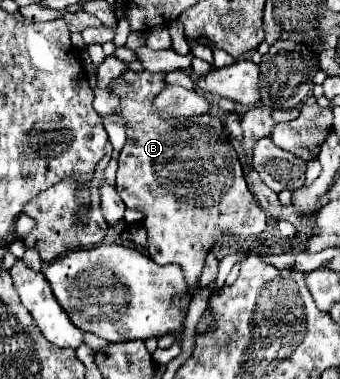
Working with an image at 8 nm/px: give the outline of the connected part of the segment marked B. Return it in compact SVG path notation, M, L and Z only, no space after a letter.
M132 72L118 76L112 84L112 90L120 98L118 114L128 120L128 142L124 144L118 158L118 174L116 186L118 194L124 200L126 208L140 210L144 216L144 228L148 230L149 257L159 265L180 264L188 294L196 296L200 274L204 268L204 258L208 254L206 248L212 248L216 238L222 232L232 232L236 236L258 236L266 230L266 214L250 194L246 180L242 176L242 166L238 162L236 150L228 142L228 136L222 128L222 120L214 114L202 114L194 118L176 118L176 120L160 120L152 108L154 96L164 88L164 74L152 72Z

